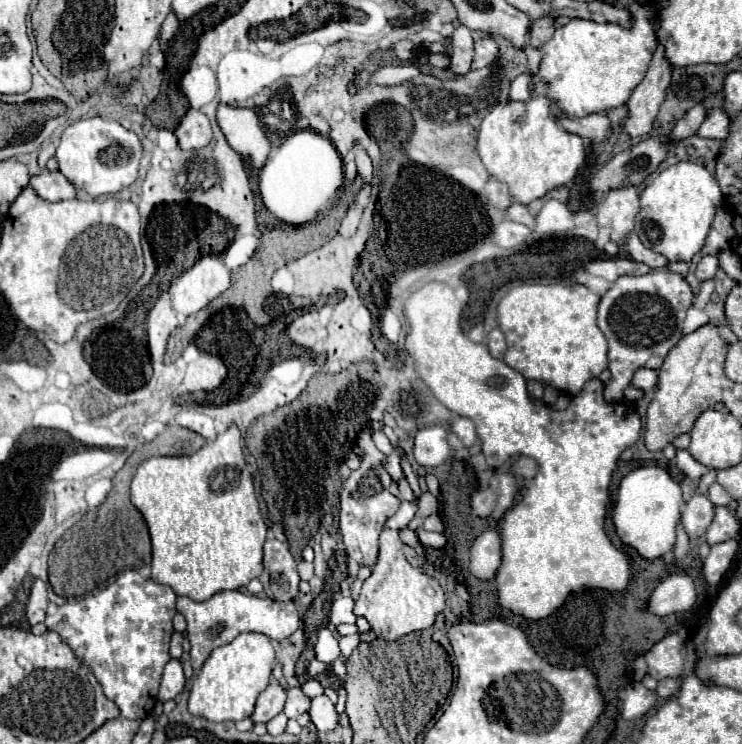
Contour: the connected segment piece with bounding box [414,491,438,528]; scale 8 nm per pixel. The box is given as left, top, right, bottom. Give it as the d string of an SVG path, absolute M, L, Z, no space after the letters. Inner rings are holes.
M427 491L419 499L419 509L414 517L414 528L422 527L423 521L432 514L438 512L436 498Z

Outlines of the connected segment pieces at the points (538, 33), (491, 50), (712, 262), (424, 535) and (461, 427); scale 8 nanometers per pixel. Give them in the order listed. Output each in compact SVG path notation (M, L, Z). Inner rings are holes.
M541 17L537 19L533 25L531 25L531 33L529 33L529 45L531 47L543 47L555 33L555 27L553 27L553 17Z
M487 35L479 41L475 41L475 59L473 59L473 65L471 69L481 69L481 67L487 67L491 65L495 59L499 57L499 43Z
M705 255L705 257L697 263L695 275L697 275L699 281L707 281L707 279L713 279L713 277L715 277L717 269L719 269L719 259L717 259L717 255Z
M417 529L417 531L419 531L419 537L423 539L425 545L431 545L431 547L435 547L435 549L443 549L445 543L447 543L447 539L445 539L443 533L429 533L429 531L425 531L425 529Z
M457 417L451 421L451 429L453 433L463 441L465 447L471 447L477 441L477 433L475 433L475 425L471 419L467 417Z

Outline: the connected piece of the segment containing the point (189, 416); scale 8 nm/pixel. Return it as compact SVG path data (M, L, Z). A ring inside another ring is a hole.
M181 411L175 417L175 423L181 427L187 427L199 435L203 435L207 441L213 441L217 431L215 431L215 423L211 417L203 415L203 413L195 413L195 411Z

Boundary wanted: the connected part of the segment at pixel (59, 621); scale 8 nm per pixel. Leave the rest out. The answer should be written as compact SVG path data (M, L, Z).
M127 569L105 589L55 607L45 625L59 633L73 653L85 661L101 683L105 697L119 707L121 717L141 721L157 701L163 667L171 659L169 639L175 599L171 587L141 577L137 569Z

